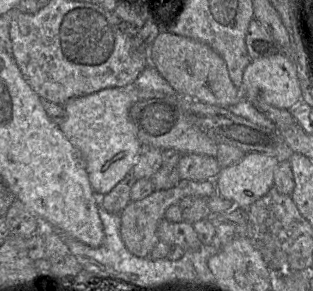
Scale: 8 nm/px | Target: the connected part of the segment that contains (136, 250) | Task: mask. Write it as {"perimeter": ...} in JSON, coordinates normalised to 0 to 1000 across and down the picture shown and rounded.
{"perimeter":[[[585,615],[553,646],[495,653],[460,684],[419,691],[383,732],[383,808],[399,849],[419,873],[438,883],[476,883],[492,849],[511,828],[502,794],[505,773],[527,749],[527,732],[546,704],[569,701],[597,674],[668,684],[693,667],[687,615],[652,622]]]}

